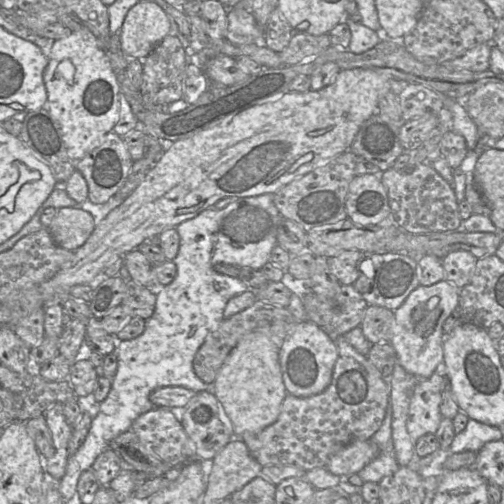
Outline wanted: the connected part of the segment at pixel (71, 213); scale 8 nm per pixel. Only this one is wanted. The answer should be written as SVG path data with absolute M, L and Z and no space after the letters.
M61 207L57 209L47 230L58 246L75 251L86 242L95 226L92 215L85 210Z

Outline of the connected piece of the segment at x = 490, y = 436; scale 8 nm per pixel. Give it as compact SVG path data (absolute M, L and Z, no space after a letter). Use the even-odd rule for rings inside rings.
M470 419L466 428L457 433L449 447L451 453L478 452L487 442L502 440L501 427Z

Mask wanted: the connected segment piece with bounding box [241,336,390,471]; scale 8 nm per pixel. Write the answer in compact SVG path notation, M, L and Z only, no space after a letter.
M344 338L335 339L338 349L331 382L320 394L298 398L287 394L277 420L258 433L245 433L241 439L247 446L251 456L262 466L284 465L294 466L305 471L326 467L329 458L355 440L369 440L381 427L386 415L390 399L390 384L368 360L358 353Z

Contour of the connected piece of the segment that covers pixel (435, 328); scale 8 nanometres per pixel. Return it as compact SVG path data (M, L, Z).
M442 280L431 286L419 285L394 311L393 334L390 344L393 346L397 363L406 372L418 379L427 379L436 371L441 371L444 360L443 323L458 308L459 288L449 281Z

